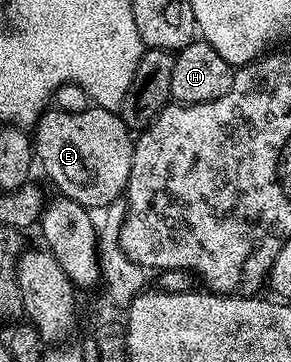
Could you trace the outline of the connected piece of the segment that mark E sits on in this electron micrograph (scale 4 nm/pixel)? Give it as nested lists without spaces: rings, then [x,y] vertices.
[[[87,105],[84,111],[54,111],[48,109],[39,117],[33,127],[33,155],[43,166],[45,174],[51,178],[58,194],[64,199],[72,199],[82,207],[109,205],[126,192],[129,173],[133,169],[135,145],[133,135],[123,123],[123,116],[103,107]]]

